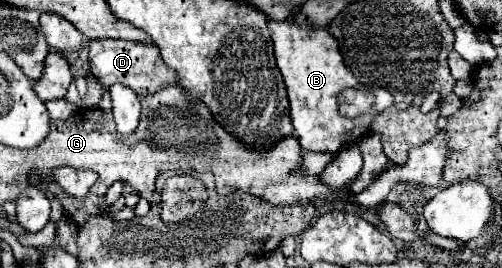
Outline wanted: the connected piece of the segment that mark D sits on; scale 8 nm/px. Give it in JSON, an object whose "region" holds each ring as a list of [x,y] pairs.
{"region":[[[121,39],[91,41],[89,67],[91,67],[91,73],[105,87],[119,83],[119,85],[131,87],[139,97],[155,93],[157,89],[163,89],[167,85],[177,83],[177,75],[163,63],[159,49],[151,43],[135,43],[135,41],[121,41]]]}

